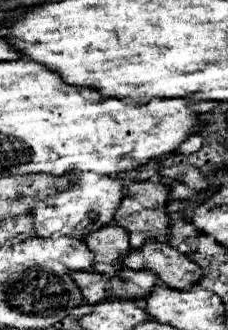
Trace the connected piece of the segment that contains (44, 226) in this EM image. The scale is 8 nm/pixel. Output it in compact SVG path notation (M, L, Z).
M72 170L72 172L66 172L66 174L52 174L54 176L64 176L64 175L75 175L76 180L72 180L70 184L68 184L68 188L64 190L64 192L58 192L56 196L52 196L52 198L48 198L48 200L44 200L44 202L36 202L36 208L34 208L34 212L32 212L32 218L34 218L34 224L36 224L36 232L38 232L38 236L42 236L42 238L48 238L48 236L54 236L54 234L58 234L58 236L70 236L70 238L78 238L78 240L82 240L88 232L92 232L92 230L98 230L98 228L104 228L104 226L110 226L110 224L114 224L114 214L116 214L116 210L118 210L118 206L120 206L120 202L122 202L122 198L128 194L128 190L124 188L124 182L120 180L120 178L117 178L118 174L116 176L108 176L108 174L98 174L98 172L78 172L78 170Z

